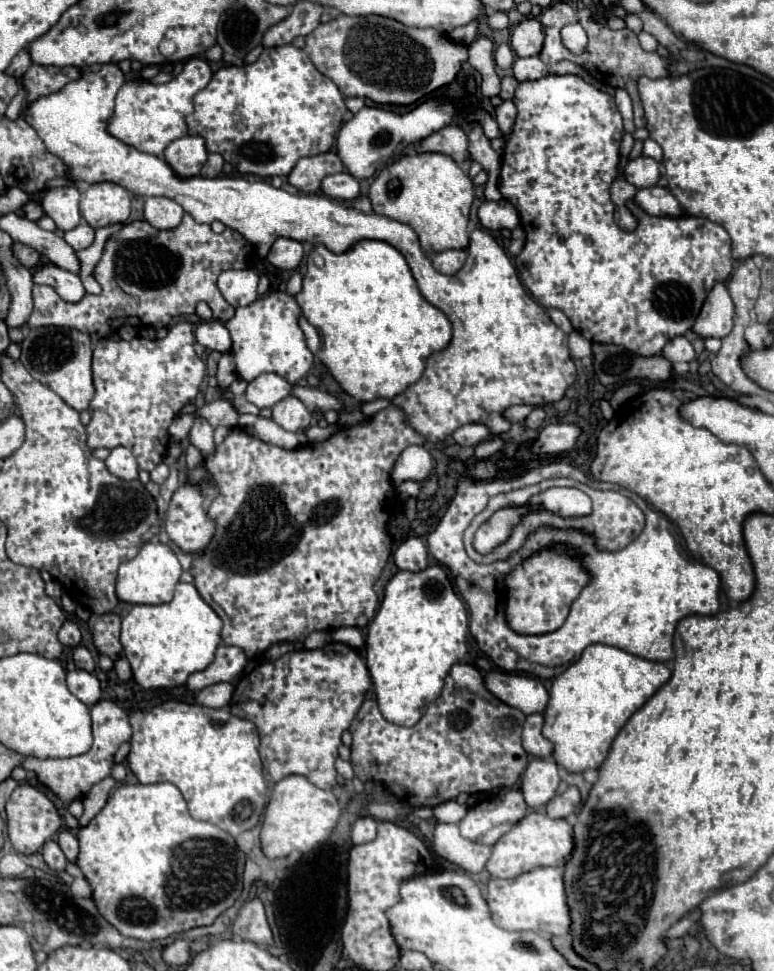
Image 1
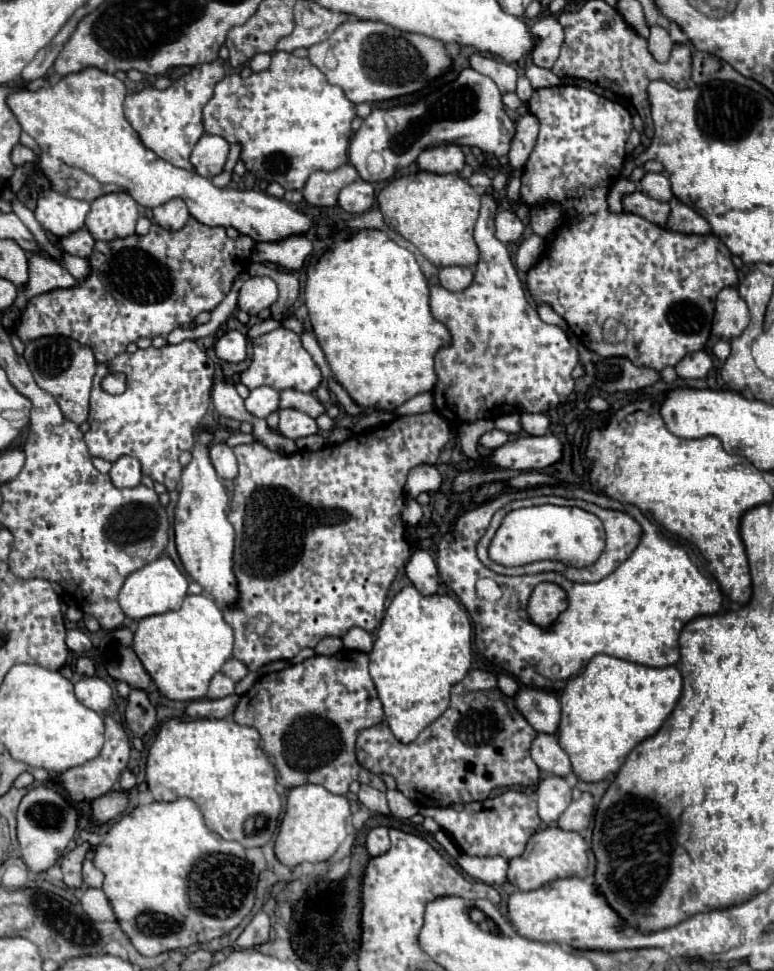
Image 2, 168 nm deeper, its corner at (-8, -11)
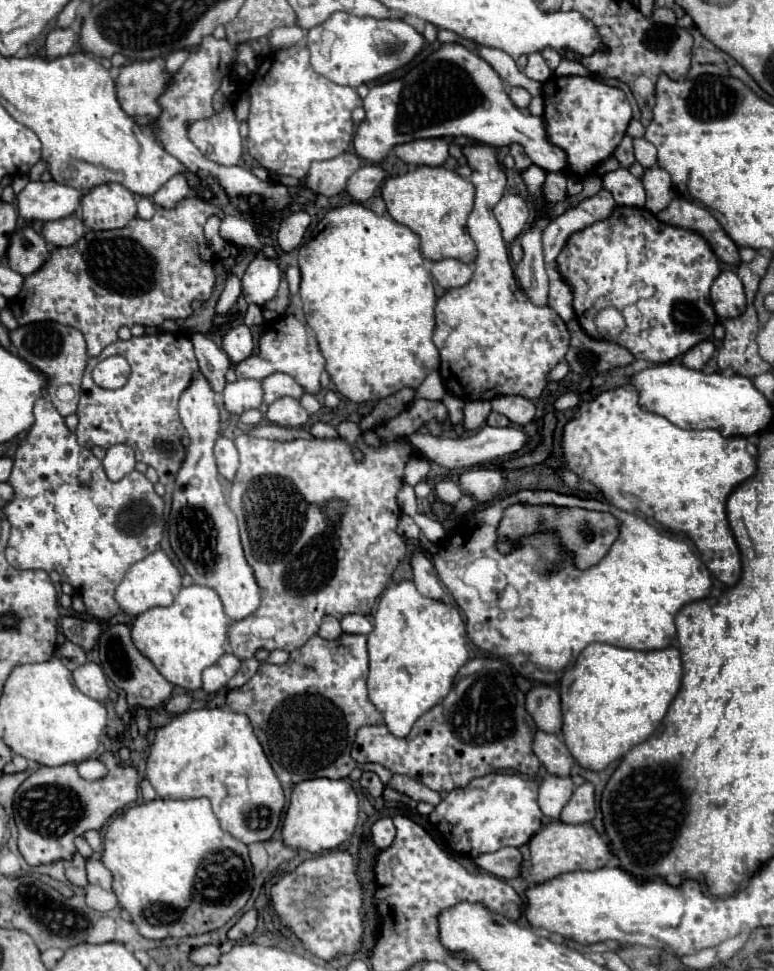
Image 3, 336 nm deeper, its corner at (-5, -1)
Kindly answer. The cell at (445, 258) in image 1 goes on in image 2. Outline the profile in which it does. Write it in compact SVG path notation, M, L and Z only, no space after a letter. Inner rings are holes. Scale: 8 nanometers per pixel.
M448 266L448 268L440 268L440 286L450 290L450 292L460 292L466 286L470 286L474 272L468 266Z

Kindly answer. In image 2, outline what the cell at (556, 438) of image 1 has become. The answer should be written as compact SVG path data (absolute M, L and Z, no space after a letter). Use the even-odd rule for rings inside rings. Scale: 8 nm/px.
M554 434L544 436L520 436L514 442L506 442L492 454L492 462L500 468L512 470L544 470L564 456L564 444Z

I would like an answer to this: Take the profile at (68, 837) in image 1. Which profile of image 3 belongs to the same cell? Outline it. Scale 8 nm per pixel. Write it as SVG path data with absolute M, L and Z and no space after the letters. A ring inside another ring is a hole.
M91 858L87 862L87 876L89 876L91 884L97 884L97 886L101 886L105 890L111 890L113 876L111 876L111 872L97 858Z

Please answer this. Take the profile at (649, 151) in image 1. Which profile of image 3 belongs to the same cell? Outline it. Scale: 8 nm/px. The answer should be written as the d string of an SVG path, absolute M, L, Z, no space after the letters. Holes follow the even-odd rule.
M635 138L633 148L635 148L635 158L643 168L657 166L657 148L651 142L647 142L645 138Z

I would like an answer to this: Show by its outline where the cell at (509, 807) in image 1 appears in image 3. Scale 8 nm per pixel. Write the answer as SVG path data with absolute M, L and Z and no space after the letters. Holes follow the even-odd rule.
M493 772L473 778L467 786L451 790L429 814L447 844L469 858L495 852L501 846L523 846L541 828L543 814L537 806L537 782L519 774Z

